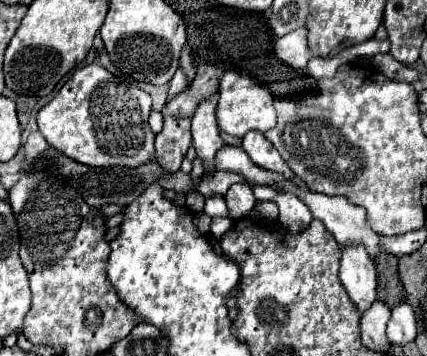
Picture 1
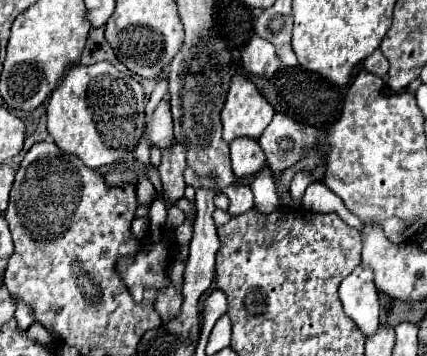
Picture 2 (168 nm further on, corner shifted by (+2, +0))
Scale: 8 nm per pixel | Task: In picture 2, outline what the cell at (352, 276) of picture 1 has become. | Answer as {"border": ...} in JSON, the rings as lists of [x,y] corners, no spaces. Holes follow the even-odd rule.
{"border":[[[357,267],[349,277],[343,279],[339,297],[347,317],[355,321],[363,335],[373,335],[379,325],[379,293],[373,285],[373,273]]]}

